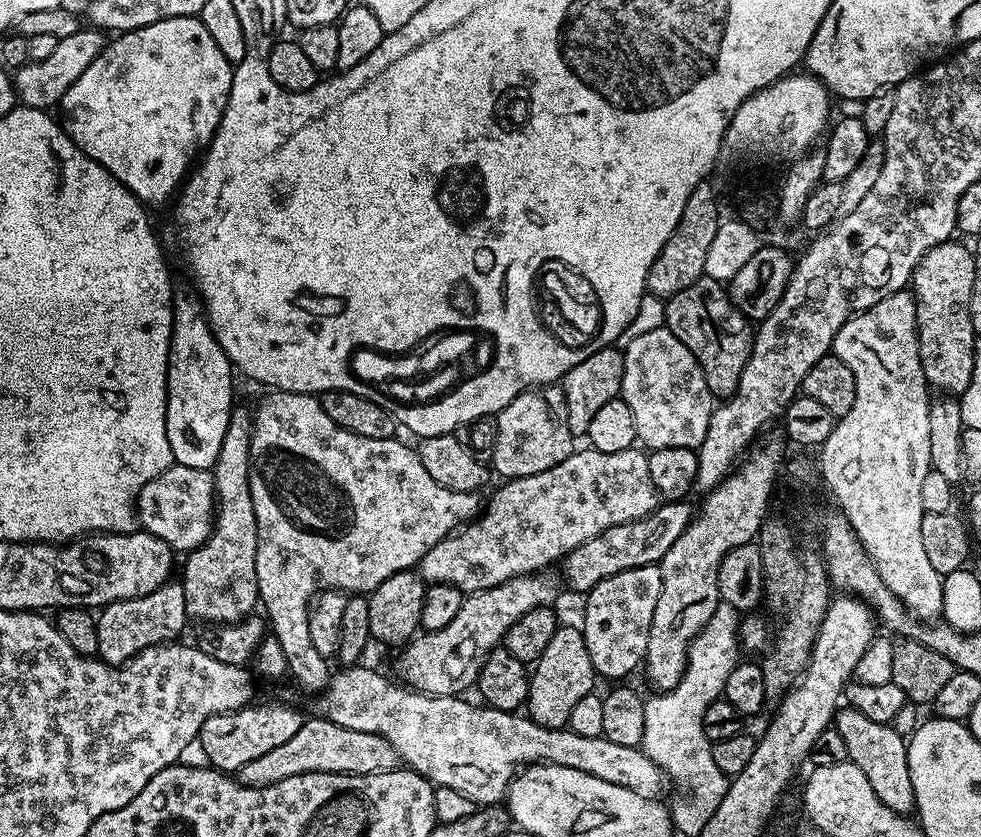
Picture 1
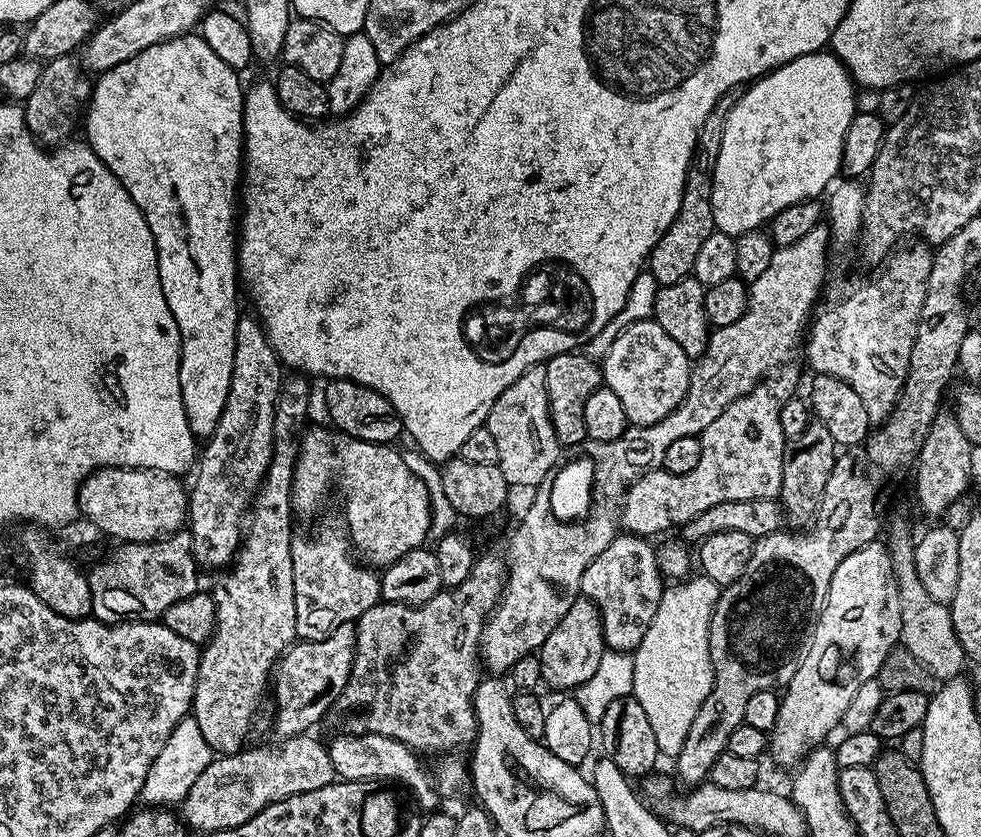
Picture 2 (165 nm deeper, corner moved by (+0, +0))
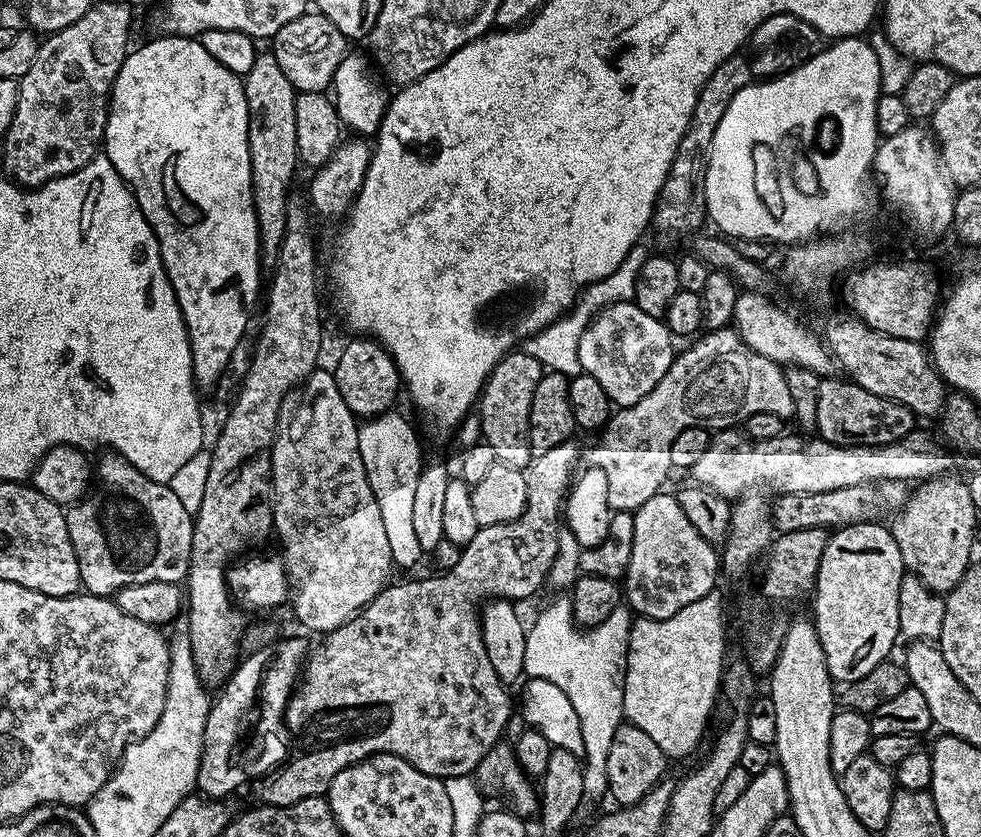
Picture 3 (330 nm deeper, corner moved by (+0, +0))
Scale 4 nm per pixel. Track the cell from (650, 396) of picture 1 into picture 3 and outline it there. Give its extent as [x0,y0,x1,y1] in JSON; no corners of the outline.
[576,302,674,406]

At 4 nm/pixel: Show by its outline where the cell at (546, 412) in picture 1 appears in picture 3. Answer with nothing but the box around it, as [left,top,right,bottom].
[478,350,545,470]

